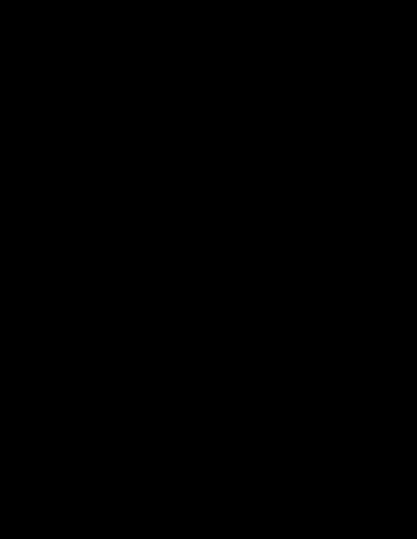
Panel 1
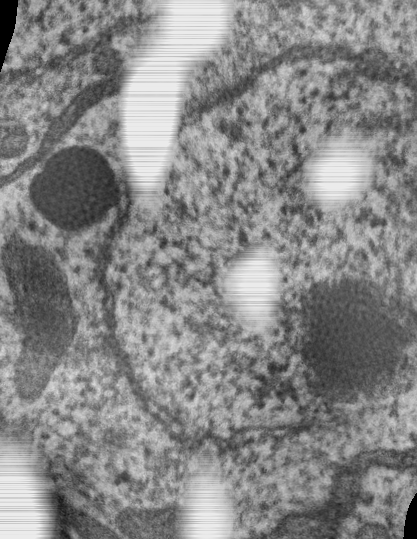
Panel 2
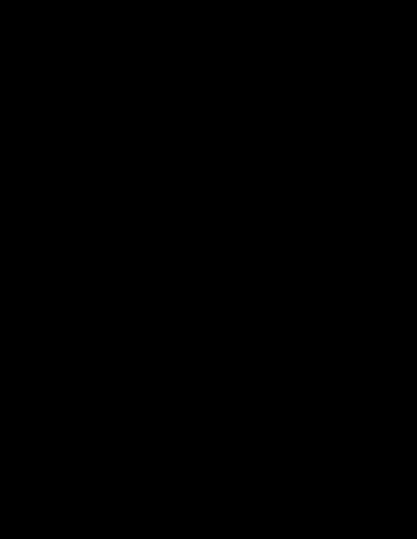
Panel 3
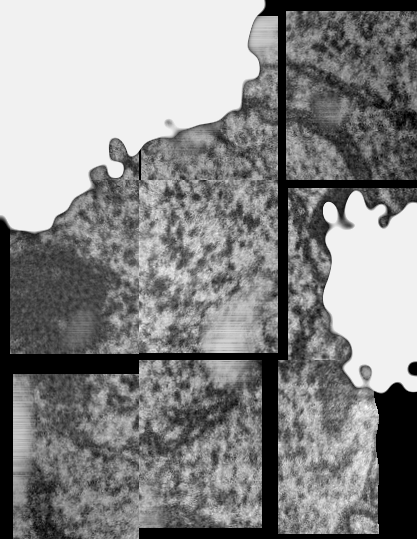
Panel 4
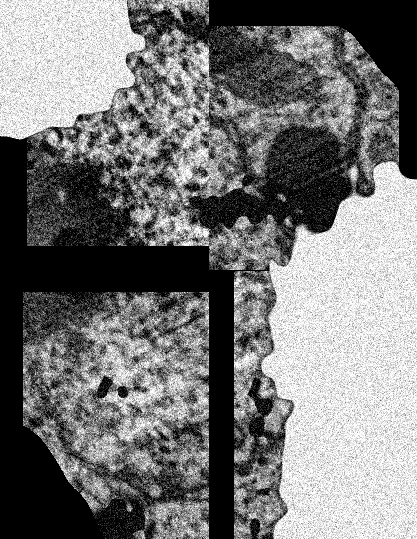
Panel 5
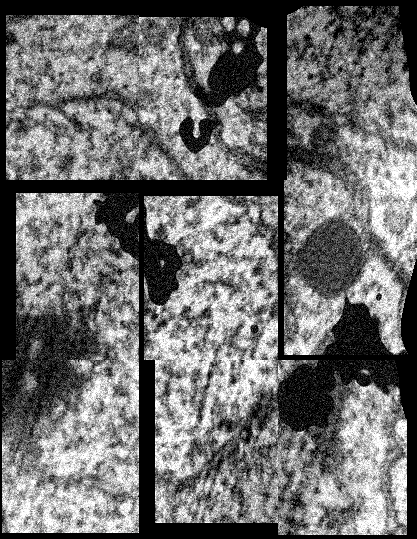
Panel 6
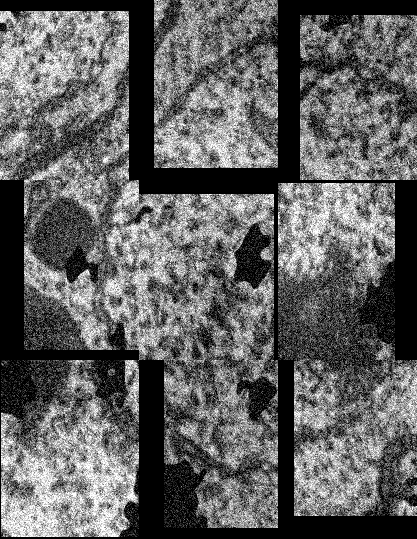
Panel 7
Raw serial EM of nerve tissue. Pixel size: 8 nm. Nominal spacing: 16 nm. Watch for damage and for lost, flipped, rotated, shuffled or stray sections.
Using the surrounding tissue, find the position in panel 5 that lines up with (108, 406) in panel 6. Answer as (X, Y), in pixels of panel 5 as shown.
(100, 134)

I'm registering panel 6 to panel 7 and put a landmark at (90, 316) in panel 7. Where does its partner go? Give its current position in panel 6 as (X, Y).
(300, 340)

